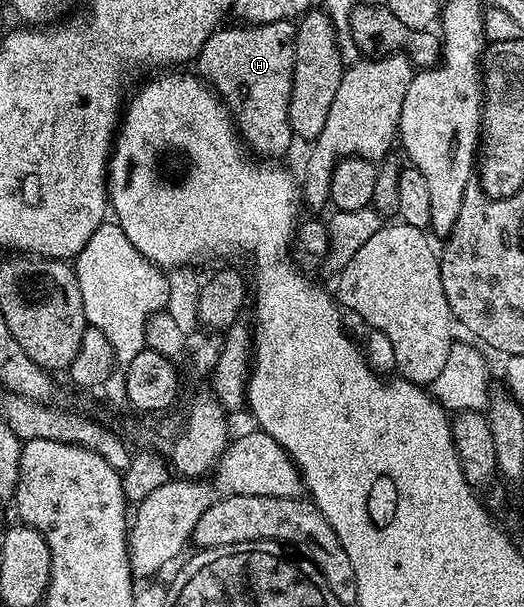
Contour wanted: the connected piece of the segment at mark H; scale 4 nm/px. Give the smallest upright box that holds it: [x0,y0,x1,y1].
[195,22,297,160]

